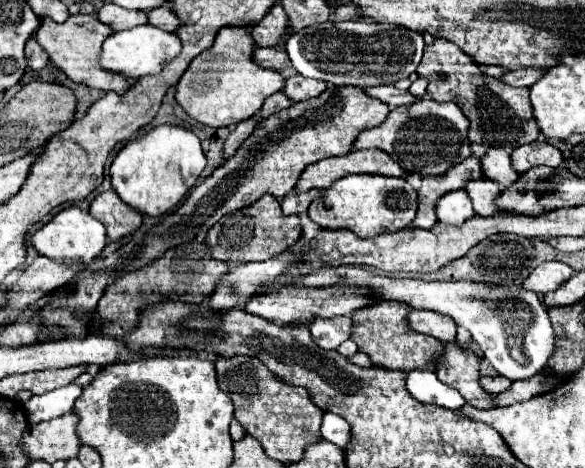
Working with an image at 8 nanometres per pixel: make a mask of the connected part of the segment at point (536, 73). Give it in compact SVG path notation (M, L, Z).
M524 67L524 69L516 69L516 71L506 71L500 79L514 87L530 87L544 73L546 73L546 69L540 69L540 67Z

